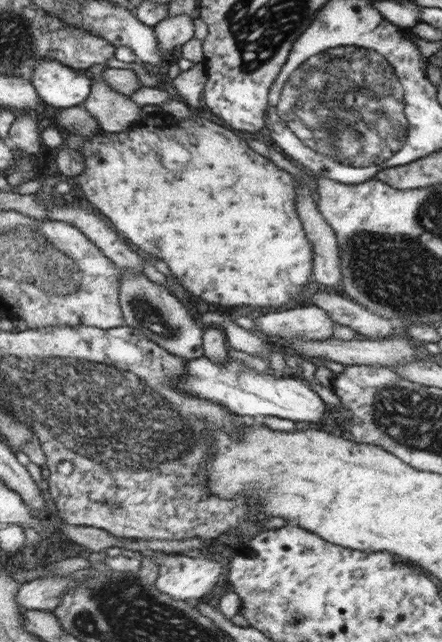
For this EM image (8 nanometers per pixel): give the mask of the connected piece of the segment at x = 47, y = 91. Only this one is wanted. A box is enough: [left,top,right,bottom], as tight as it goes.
[30,59,93,109]

